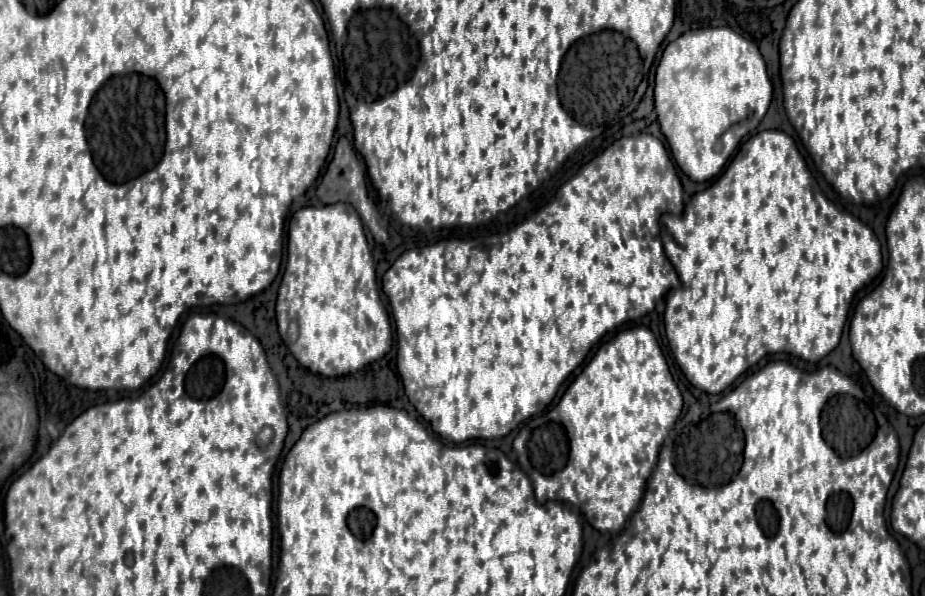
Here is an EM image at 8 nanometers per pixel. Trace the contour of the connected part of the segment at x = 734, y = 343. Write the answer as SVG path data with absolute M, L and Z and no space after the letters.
M760 131L754 137L750 137L734 155L726 171L704 191L696 193L685 204L682 215L664 213L660 217L662 223L662 245L672 261L678 277L680 277L680 289L670 291L666 297L666 311L664 311L664 327L668 345L674 351L674 357L686 375L686 379L708 393L722 393L726 391L742 373L746 373L752 365L756 365L764 355L768 353L790 353L804 361L820 361L824 355L828 355L840 341L848 309L852 303L852 297L856 291L860 291L864 285L868 285L872 279L876 279L882 271L882 253L880 243L870 227L866 227L860 219L856 219L852 213L838 209L818 187L816 179L808 171L794 139L782 131Z

